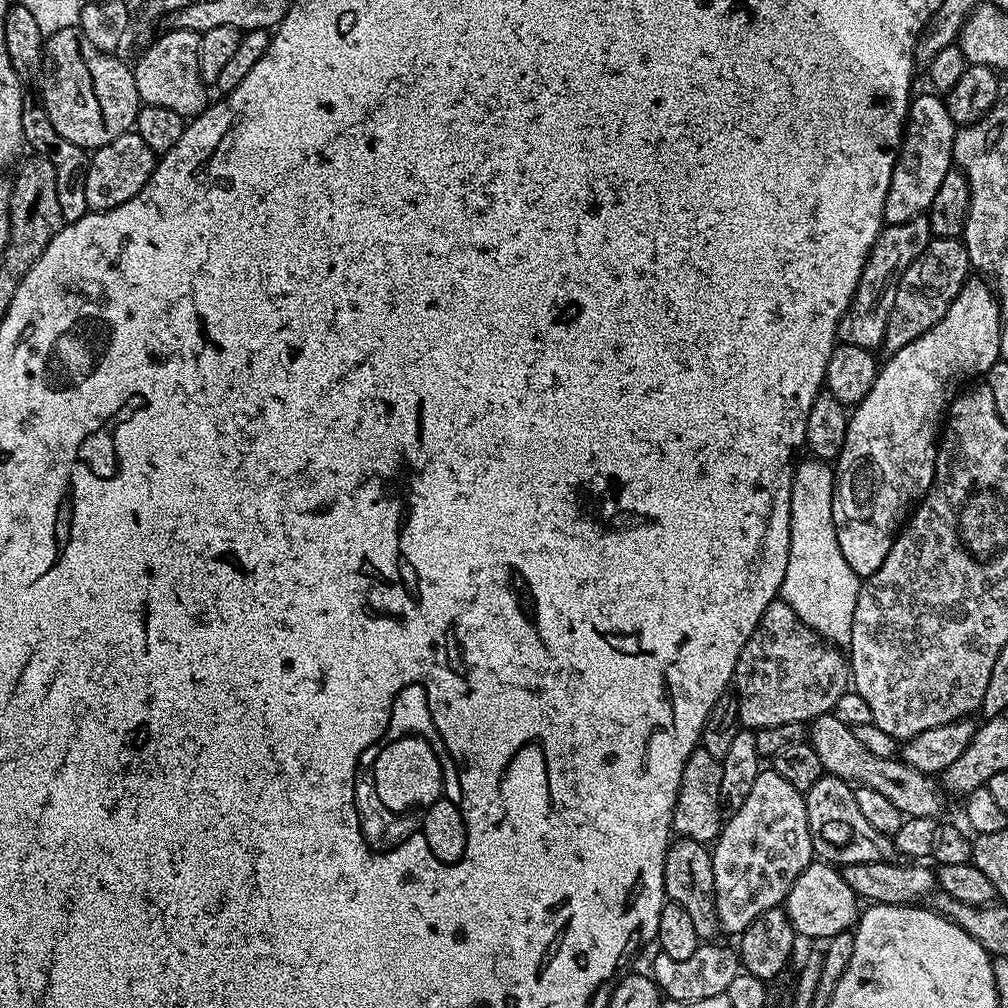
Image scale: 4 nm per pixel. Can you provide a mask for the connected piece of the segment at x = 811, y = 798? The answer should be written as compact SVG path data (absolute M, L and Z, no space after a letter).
M824 775L814 782L804 797L806 818L810 822L810 838L813 853L821 861L833 866L865 864L866 862L897 863L898 853L893 837L882 834L866 822L862 810L858 810L855 791L837 776Z

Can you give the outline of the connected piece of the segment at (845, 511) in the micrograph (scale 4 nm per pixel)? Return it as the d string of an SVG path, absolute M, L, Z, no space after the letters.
M969 278L964 281L962 290L954 298L954 302L950 302L950 310L946 310L946 314L929 332L922 334L914 342L910 342L910 346L902 346L902 350L891 353L891 355L887 357L888 361L886 361L885 364L883 361L882 367L877 371L874 386L870 386L870 394L866 394L866 398L861 404L855 405L855 407L851 409L848 418L848 429L846 430L846 442L842 446L839 457L834 464L834 475L836 478L836 493L834 494L834 530L838 534L838 546L842 546L842 558L846 558L846 563L850 565L850 570L854 570L854 574L861 578L873 576L882 566L882 562L886 562L886 554L891 550L892 543L896 540L898 529L909 519L910 513L919 505L920 501L924 499L925 494L930 490L932 479L936 473L938 437L942 432L942 421L945 419L948 405L956 399L961 389L969 383L967 380L970 379L971 376L983 377L1001 359L1000 301L995 291L990 287L987 279L976 279L980 280Z

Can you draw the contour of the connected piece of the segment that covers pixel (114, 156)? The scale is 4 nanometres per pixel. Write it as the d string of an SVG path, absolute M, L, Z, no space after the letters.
M135 130L124 132L114 142L106 142L106 146L95 149L88 156L88 167L84 169L84 185L86 186L86 202L93 212L105 212L114 206L122 206L122 202L130 202L148 185L152 172L156 169L158 156L142 142Z

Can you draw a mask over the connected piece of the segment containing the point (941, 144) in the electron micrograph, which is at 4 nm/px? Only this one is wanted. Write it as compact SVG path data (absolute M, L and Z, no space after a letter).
M928 92L913 95L908 106L904 143L900 146L900 157L896 160L890 190L886 194L885 225L901 224L915 216L925 215L934 202L934 194L938 194L938 186L942 186L942 178L954 168L952 151L958 125L950 118L950 110L946 110L943 99Z

